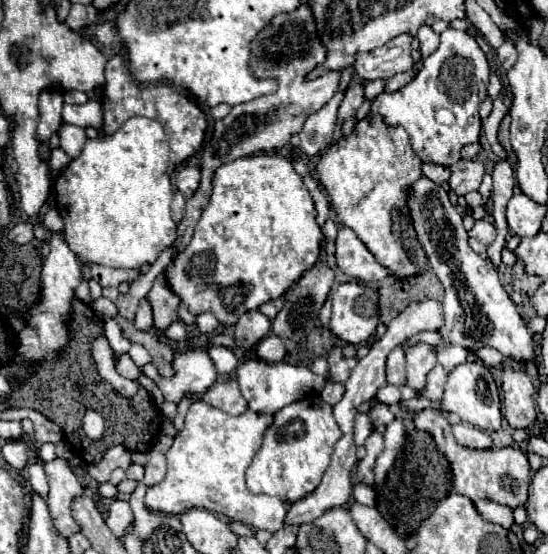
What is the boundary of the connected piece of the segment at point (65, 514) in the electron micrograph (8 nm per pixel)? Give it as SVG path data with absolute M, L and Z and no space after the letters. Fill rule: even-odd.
M51 460L43 464L47 480L49 480L49 512L53 518L53 524L57 528L57 532L63 538L73 536L75 532L79 532L81 528L75 524L73 516L71 516L71 500L75 496L79 496L83 492L75 472L71 470L71 466L65 460Z

